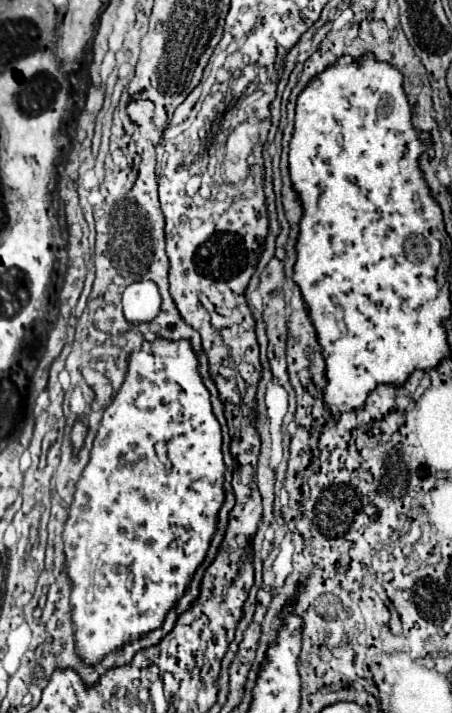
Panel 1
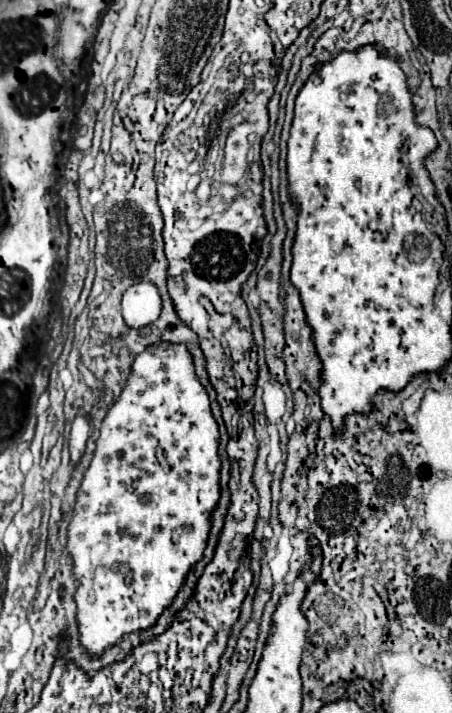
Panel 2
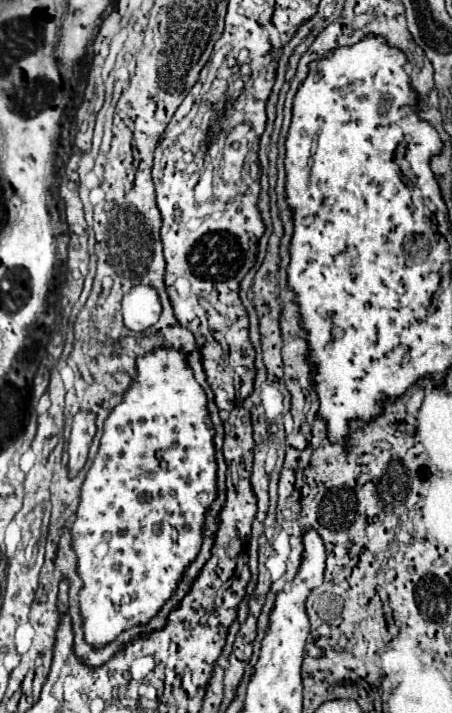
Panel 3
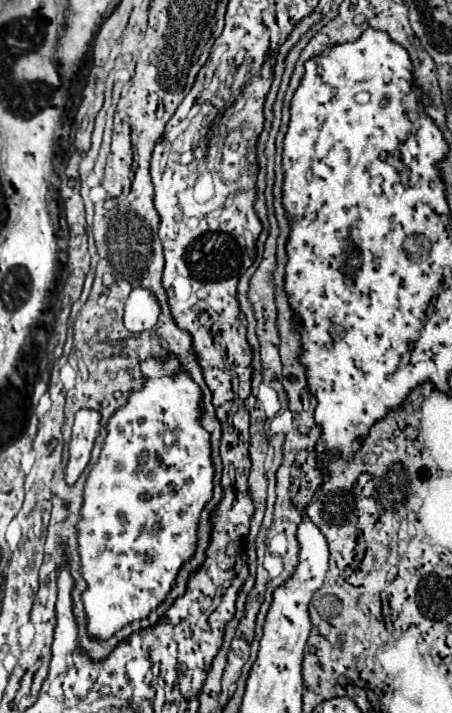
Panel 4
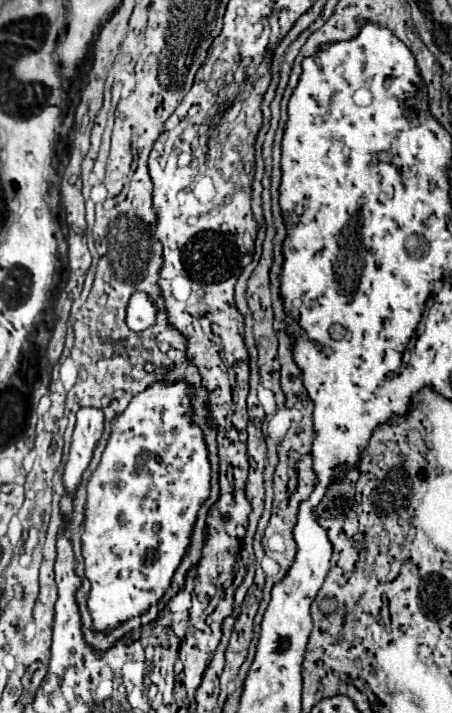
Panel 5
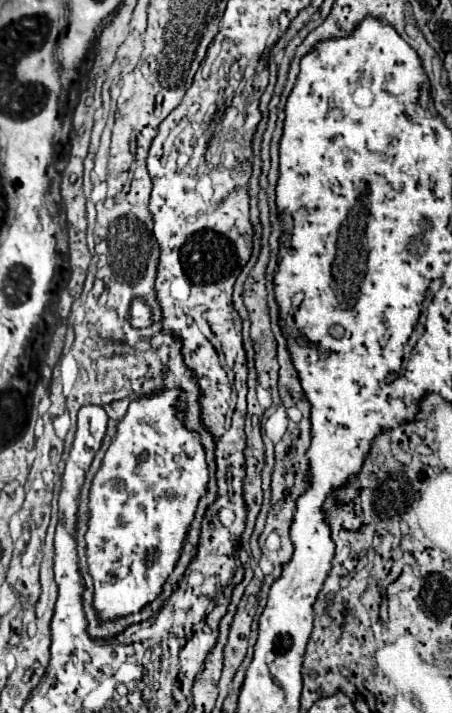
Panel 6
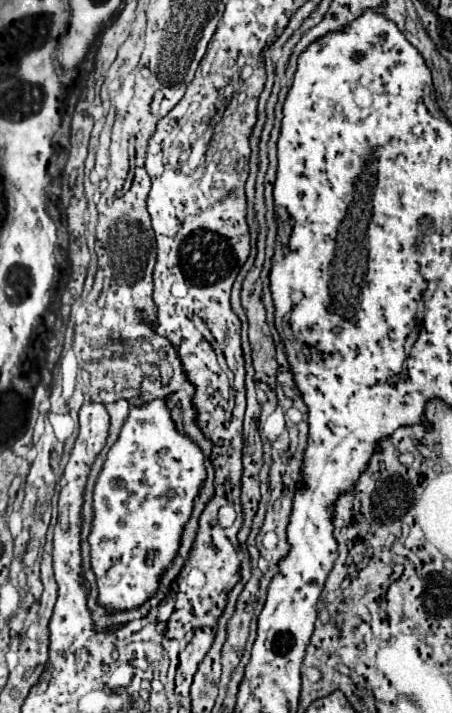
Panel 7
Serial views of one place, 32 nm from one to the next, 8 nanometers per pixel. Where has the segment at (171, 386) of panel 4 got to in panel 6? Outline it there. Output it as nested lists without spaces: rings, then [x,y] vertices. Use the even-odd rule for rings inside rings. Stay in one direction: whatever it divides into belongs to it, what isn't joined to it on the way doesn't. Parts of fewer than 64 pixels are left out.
[[[166,390],[160,394],[140,396],[134,400],[126,416],[118,424],[118,434],[112,440],[100,470],[90,488],[90,522],[86,532],[88,570],[94,578],[94,608],[102,620],[128,616],[152,602],[176,566],[186,530],[194,518],[198,500],[206,494],[208,466],[198,434],[186,430],[184,422],[176,418],[176,398],[180,390]],[[116,570],[126,570],[124,578],[112,576]]]

